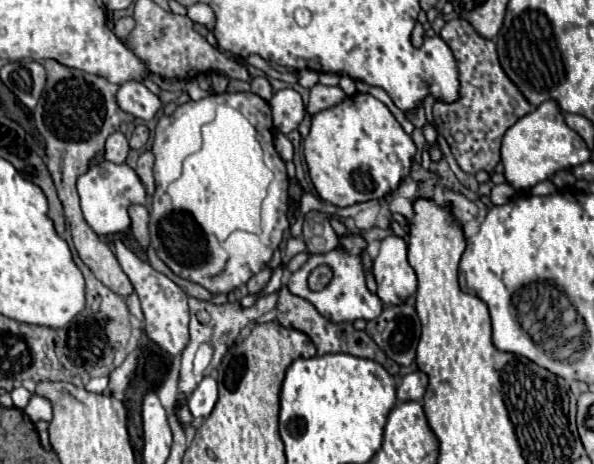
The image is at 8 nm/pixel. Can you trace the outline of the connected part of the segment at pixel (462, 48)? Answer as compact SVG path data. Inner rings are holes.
M453 18L443 26L439 36L447 42L447 46L451 48L457 60L459 80L461 80L461 98L453 104L435 102L433 118L435 118L437 130L447 140L463 172L477 174L479 170L485 170L491 174L501 160L499 148L507 128L511 128L511 124L527 116L527 112L531 112L533 106L523 98L517 86L503 72L497 58L495 44L491 40L481 38L469 22Z

